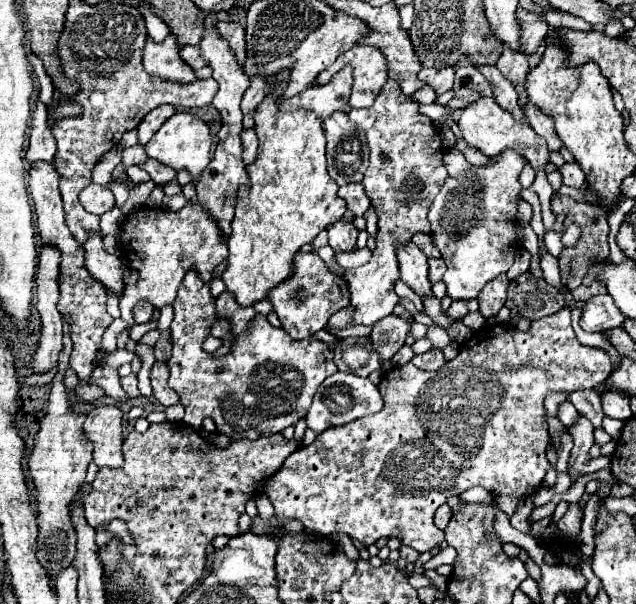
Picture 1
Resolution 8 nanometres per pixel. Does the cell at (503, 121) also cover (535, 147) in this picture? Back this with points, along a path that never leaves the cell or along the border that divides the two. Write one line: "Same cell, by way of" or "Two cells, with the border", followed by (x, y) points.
Same cell, by way of (515, 135)

